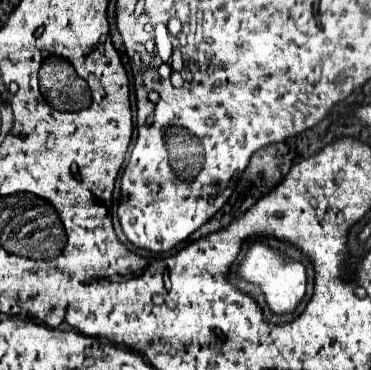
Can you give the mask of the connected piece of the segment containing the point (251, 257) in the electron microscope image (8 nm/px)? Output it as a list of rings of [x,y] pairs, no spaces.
[[[252,244],[246,252],[244,262],[238,268],[238,276],[250,284],[256,284],[264,290],[266,294],[266,302],[270,304],[282,304],[284,314],[294,312],[294,308],[298,306],[298,302],[304,298],[304,290],[306,290],[306,270],[302,264],[292,264],[286,256],[274,252],[272,248],[264,246],[264,244]]]

